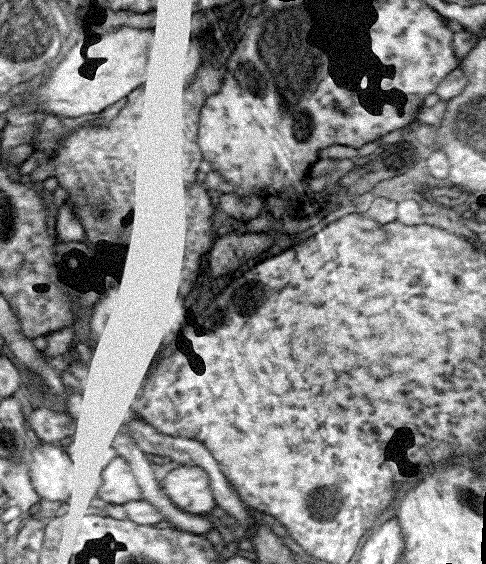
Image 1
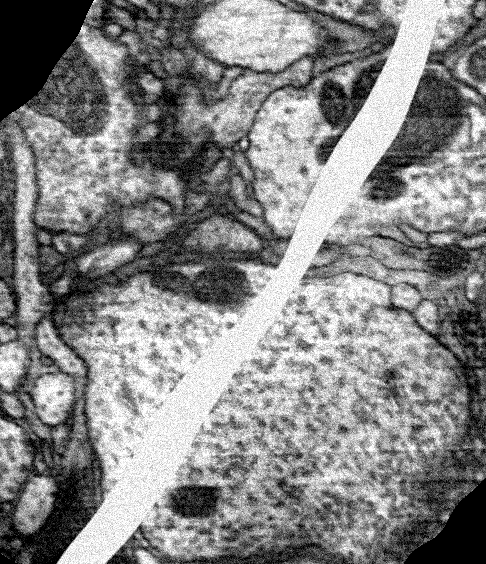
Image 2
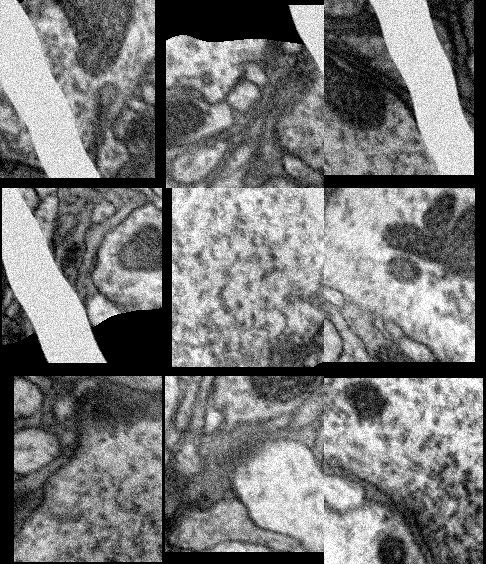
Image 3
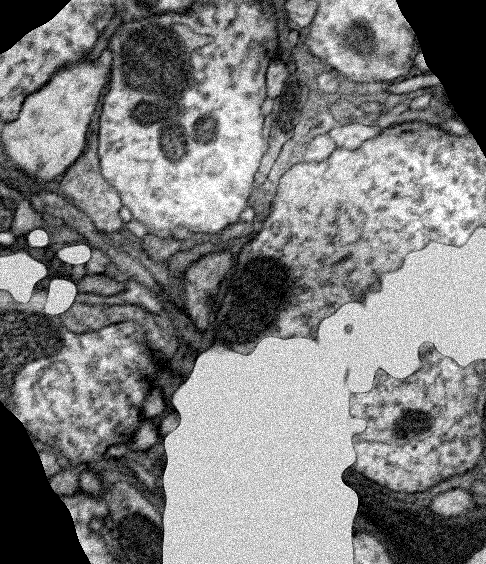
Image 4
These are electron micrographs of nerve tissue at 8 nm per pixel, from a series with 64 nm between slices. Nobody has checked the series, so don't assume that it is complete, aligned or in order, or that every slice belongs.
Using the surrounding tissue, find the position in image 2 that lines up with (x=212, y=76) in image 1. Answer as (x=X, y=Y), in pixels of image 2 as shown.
(x=301, y=72)

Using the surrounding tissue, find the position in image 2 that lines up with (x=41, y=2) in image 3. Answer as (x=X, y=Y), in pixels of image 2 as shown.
(x=12, y=121)

